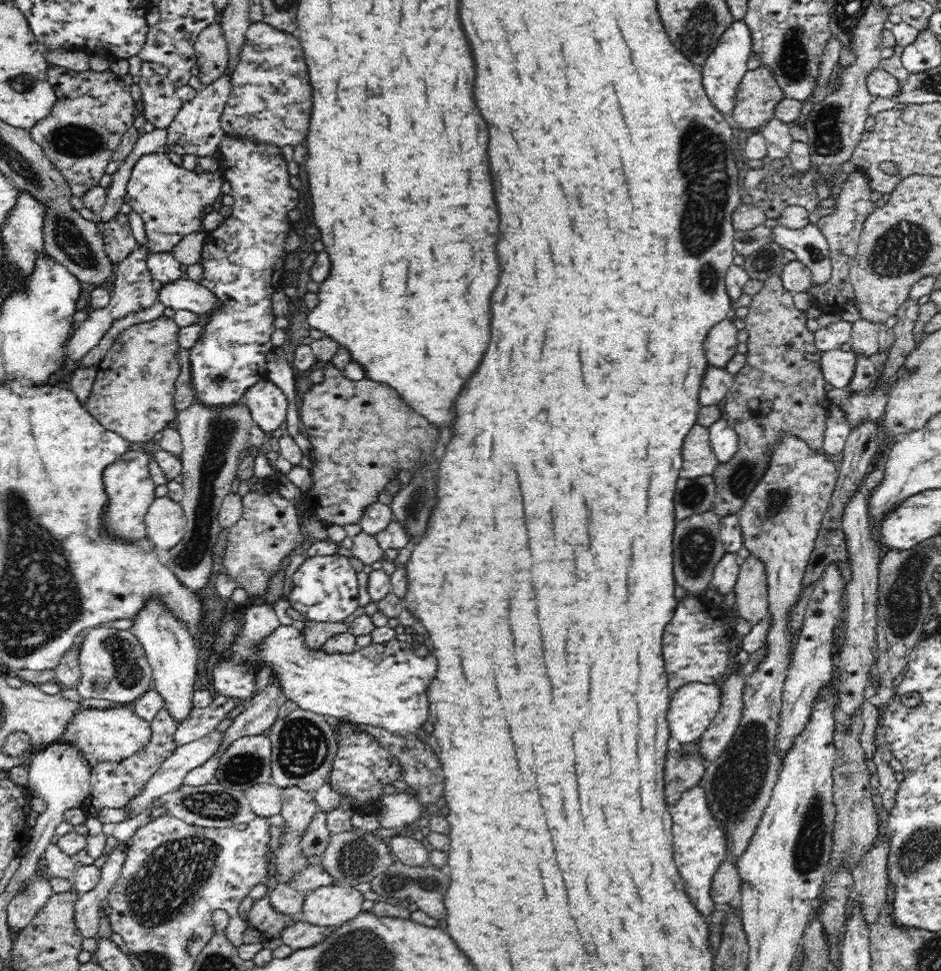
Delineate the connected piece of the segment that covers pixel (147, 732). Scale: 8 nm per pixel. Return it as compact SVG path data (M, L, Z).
M130 705L106 710L82 708L55 742L74 745L91 768L98 763L119 763L142 750L151 738L151 724L139 718Z

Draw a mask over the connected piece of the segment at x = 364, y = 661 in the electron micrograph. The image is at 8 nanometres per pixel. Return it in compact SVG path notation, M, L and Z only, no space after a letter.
M280 625L276 627L274 632L269 634L261 644L262 653L260 653L260 663L262 663L262 667L270 666L274 673L274 677L278 675L280 685L282 685L282 691L284 695L288 697L287 700L294 700L300 709L323 715L332 721L338 720L344 723L354 723L356 726L374 726L375 728L382 728L384 731L390 732L392 735L396 736L400 735L402 737L407 737L408 735L414 735L417 731L420 731L421 728L430 728L430 708L427 692L430 682L432 682L436 676L436 658L432 653L426 657L417 656L415 651L412 650L412 640L406 639L405 637L397 637L385 643L372 643L368 648L358 649L356 652L352 652L352 654L326 654L323 650L318 650L318 652L309 650L309 648L306 647L306 643L304 643L303 636L303 630L295 628L293 625Z

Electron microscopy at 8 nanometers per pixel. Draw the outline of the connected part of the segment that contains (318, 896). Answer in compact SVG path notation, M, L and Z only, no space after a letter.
M326 884L306 894L300 918L316 926L340 926L362 912L364 900L355 887Z

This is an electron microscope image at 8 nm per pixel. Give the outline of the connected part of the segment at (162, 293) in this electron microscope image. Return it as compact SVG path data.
M182 277L172 282L162 282L157 301L166 309L172 309L175 312L184 310L192 314L210 313L219 306L214 293L200 285L198 281Z

